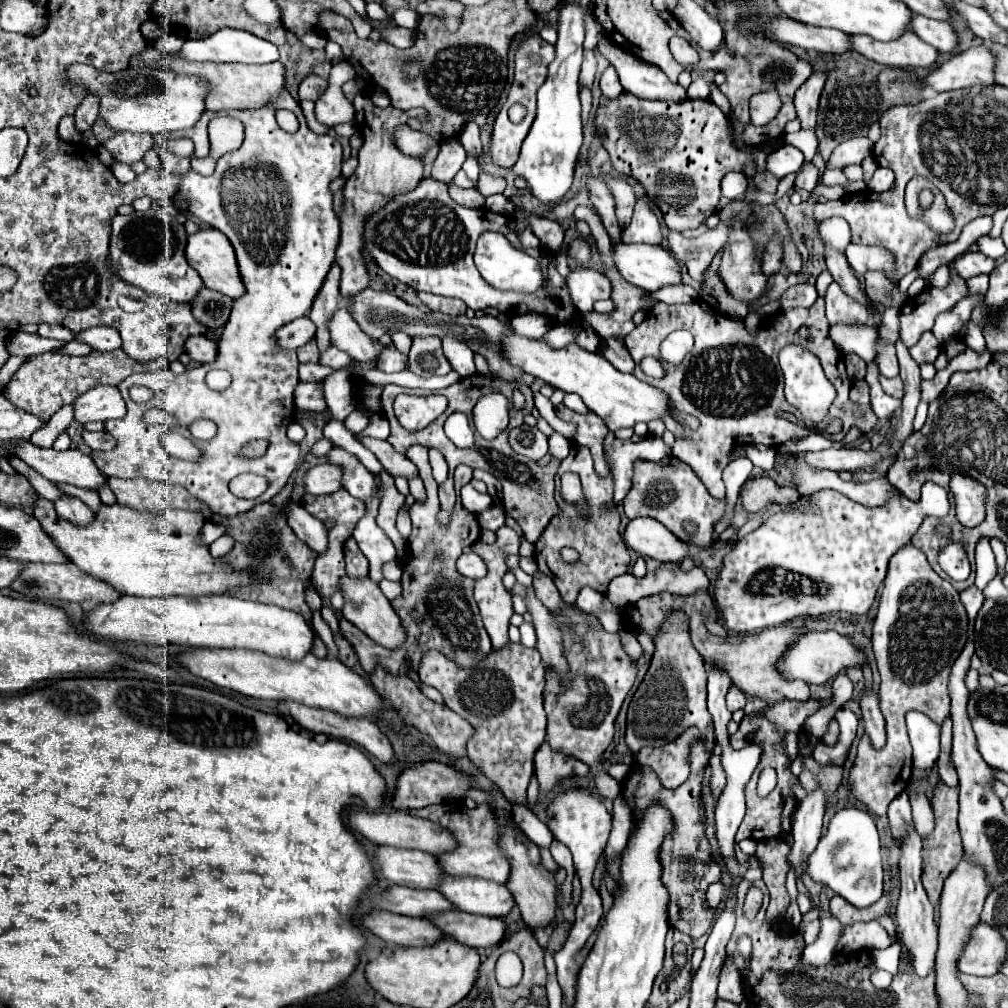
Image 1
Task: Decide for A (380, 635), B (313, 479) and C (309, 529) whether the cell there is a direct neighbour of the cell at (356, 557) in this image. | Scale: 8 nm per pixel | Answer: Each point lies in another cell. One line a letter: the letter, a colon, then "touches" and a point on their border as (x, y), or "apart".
A: touches (356, 577)
B: apart
C: apart

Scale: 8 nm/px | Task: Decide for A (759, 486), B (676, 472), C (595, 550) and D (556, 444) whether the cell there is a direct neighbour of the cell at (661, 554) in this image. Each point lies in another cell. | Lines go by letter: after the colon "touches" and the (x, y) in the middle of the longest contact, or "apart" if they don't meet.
A: apart
B: touches (663, 525)
C: touches (625, 545)
D: apart

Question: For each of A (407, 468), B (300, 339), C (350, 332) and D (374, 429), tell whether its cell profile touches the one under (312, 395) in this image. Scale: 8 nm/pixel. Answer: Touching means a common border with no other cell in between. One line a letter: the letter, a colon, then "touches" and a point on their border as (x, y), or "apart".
A: apart
B: apart
C: apart
D: apart

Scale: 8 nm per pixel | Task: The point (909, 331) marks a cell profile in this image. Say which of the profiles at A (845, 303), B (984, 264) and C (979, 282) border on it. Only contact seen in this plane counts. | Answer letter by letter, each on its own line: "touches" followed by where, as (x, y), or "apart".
A: apart
B: touches (959, 276)
C: touches (967, 287)

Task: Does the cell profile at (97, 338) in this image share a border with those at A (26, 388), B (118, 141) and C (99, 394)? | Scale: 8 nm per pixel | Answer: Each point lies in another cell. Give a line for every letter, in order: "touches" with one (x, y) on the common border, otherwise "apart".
A: touches (106, 351)
B: apart
C: apart

